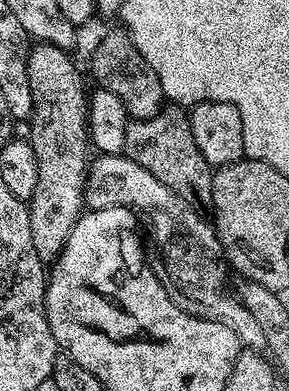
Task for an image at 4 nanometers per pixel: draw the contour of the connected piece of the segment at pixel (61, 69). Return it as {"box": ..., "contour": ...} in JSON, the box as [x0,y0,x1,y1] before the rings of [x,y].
{"box":[27,42,91,265],"contour":[[[34,42],[28,53],[27,77],[31,85],[33,113],[27,123],[27,138],[35,149],[39,181],[35,184],[35,193],[27,200],[27,206],[35,253],[39,253],[42,263],[52,265],[61,256],[63,245],[67,245],[67,237],[71,237],[71,229],[75,229],[86,206],[86,172],[91,162],[87,91],[85,93],[81,71],[73,64],[69,56],[72,54],[66,48]]]}

